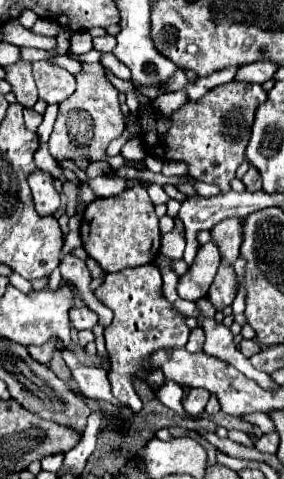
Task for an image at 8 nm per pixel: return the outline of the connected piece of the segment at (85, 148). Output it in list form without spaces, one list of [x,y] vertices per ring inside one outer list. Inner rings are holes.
[[[80,63],[82,69],[76,75],[76,91],[60,103],[60,113],[54,123],[48,147],[50,155],[56,161],[86,159],[86,161],[108,161],[112,167],[120,169],[129,164],[135,167],[137,162],[128,161],[122,155],[106,157],[106,147],[110,141],[118,139],[124,133],[124,115],[120,111],[118,95],[120,91],[106,77],[106,67],[98,63]]]

